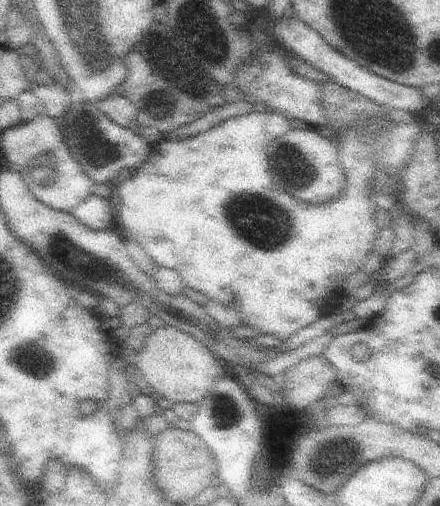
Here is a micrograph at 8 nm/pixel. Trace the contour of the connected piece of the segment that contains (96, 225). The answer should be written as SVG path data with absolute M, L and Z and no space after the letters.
M92 194L79 204L72 213L85 226L100 231L113 224L113 210L115 210L115 226L117 226L116 201Z

